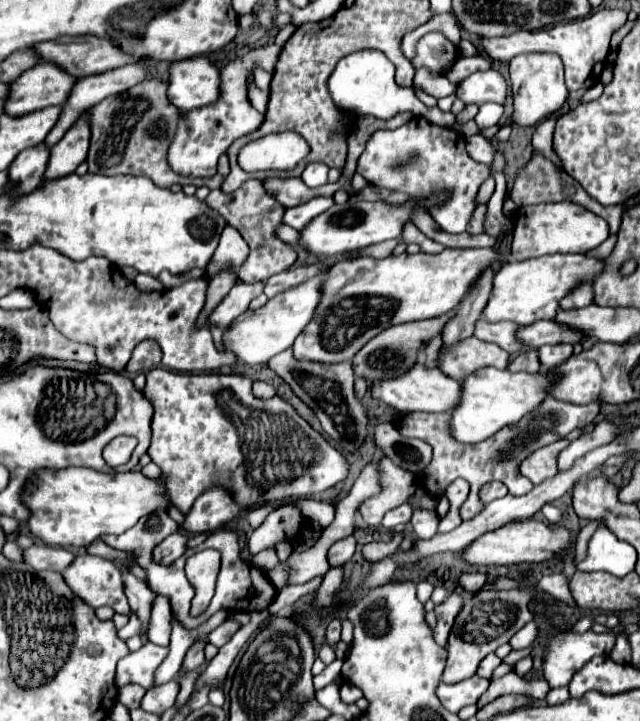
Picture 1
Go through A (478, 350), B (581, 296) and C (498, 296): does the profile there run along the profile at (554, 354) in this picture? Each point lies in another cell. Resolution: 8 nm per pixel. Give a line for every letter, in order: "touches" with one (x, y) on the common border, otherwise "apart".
A: apart
B: apart
C: apart

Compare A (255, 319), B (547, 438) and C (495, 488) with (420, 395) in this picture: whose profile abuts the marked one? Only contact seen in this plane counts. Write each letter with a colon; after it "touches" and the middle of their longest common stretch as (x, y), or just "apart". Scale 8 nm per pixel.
A: apart
B: touches (422, 411)
C: apart

